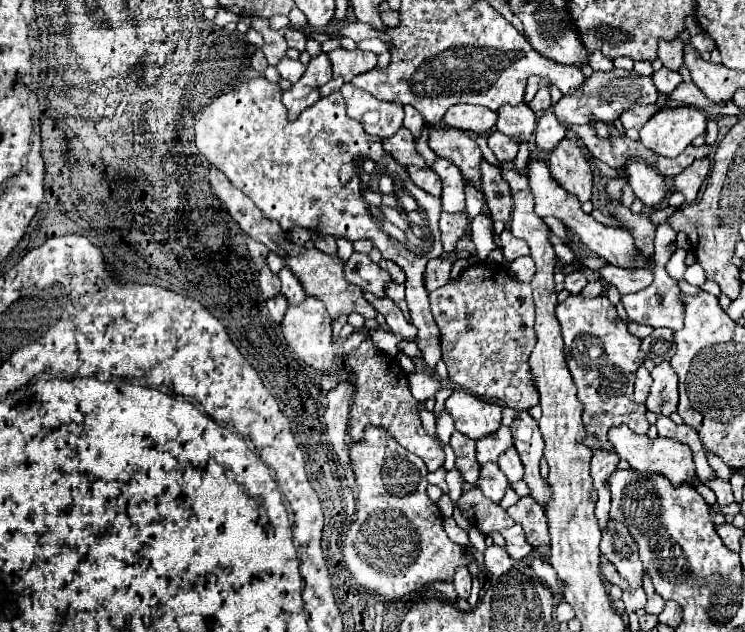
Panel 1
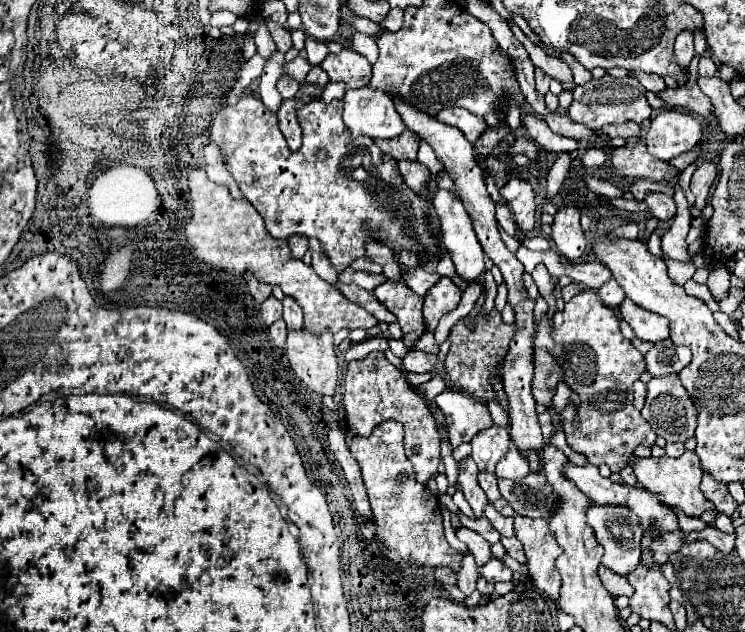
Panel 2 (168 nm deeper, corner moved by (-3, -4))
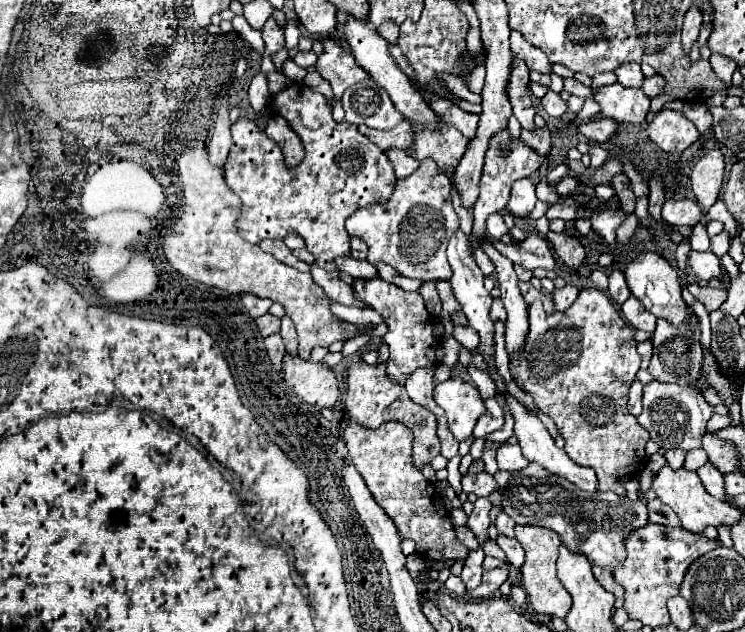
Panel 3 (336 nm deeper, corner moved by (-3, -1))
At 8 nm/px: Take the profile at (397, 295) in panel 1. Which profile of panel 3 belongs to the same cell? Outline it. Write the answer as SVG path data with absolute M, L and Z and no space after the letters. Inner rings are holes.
M381 278L357 280L353 288L357 292L357 298L363 300L365 304L369 304L373 310L377 310L389 326L389 332L383 336L383 340L389 344L391 354L387 360L387 372L393 380L405 384L407 376L415 368L437 366L435 350L440 342L433 336L433 328L425 326L429 322L429 312L425 310L425 304L423 304L423 298L419 292L405 292L393 284L385 284L385 280L381 280Z

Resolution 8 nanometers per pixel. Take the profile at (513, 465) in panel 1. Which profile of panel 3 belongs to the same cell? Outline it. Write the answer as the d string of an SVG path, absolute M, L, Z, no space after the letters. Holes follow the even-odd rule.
M503 444L497 450L497 464L499 464L499 470L515 472L515 470L523 470L529 462L525 460L519 444Z

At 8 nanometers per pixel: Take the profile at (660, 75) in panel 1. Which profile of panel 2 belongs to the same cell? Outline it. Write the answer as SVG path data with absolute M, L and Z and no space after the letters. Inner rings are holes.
M631 71L629 75L635 77L647 91L657 93L657 91L663 91L663 89L665 89L663 77L659 77L659 75L653 75L653 73L641 73L641 71Z

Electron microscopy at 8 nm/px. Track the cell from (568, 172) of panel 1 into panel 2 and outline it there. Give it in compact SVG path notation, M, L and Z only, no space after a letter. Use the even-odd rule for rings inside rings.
M567 205L561 211L557 211L553 223L551 239L557 245L559 253L569 261L579 259L585 251L585 235L579 225L579 219L581 219L581 211L575 209L573 205Z

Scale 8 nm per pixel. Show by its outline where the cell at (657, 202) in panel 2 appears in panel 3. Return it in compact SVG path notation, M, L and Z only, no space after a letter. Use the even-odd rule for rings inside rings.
M665 200L661 216L665 222L677 226L693 226L701 220L701 208L693 200Z

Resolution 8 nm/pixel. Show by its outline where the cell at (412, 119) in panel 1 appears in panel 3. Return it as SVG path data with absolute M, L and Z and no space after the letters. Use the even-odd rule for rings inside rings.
M425 158L417 172L397 180L395 192L385 204L369 204L347 218L347 232L361 238L369 246L367 260L371 264L387 262L403 276L421 280L449 280L451 266L445 256L449 238L459 228L459 218L453 212L449 176L431 160Z

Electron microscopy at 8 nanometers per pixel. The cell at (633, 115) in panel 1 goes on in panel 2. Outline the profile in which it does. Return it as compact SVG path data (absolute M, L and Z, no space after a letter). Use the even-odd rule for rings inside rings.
M629 121L629 123L621 123L621 125L609 125L609 127L603 127L601 133L607 135L609 139L613 139L613 137L629 139L629 137L637 137L637 135L639 135L639 125L633 123L633 121Z

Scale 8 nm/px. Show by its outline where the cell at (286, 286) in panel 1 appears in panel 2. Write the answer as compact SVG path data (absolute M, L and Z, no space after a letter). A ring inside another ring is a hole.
M291 297L283 299L283 321L287 329L303 329L303 311Z

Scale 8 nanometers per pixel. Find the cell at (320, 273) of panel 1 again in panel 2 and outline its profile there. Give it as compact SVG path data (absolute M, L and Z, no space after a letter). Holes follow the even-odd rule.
M187 167L183 171L183 183L189 187L189 217L185 221L185 237L189 251L195 261L205 263L213 269L225 273L257 273L257 279L267 285L279 285L287 297L293 297L303 313L303 329L311 333L321 333L329 329L337 333L341 329L371 329L379 325L373 315L363 307L347 301L333 285L319 281L311 265L291 257L287 241L267 235L261 215L249 201L237 201L229 195L229 189L217 189L219 183L213 183L205 175L205 167Z

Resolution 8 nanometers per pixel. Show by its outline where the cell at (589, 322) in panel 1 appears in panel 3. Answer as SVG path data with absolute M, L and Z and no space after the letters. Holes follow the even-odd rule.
M589 288L581 290L577 300L565 312L547 314L541 302L529 306L529 336L525 346L525 360L517 368L517 380L521 380L521 390L527 392L535 406L551 416L565 438L565 452L579 466L591 466L599 478L599 490L613 490L613 482L623 476L641 474L645 462L645 444L649 432L637 422L627 410L629 386L641 364L637 354L637 342L633 340L633 328L621 318L617 306L609 300L603 290Z

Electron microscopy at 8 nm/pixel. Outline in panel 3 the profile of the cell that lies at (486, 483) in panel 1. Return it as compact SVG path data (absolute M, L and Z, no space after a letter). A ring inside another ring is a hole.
M487 472L463 476L463 492L465 492L465 494L489 496L489 494L495 492L495 490L497 490L497 482L495 482L493 476L487 474Z

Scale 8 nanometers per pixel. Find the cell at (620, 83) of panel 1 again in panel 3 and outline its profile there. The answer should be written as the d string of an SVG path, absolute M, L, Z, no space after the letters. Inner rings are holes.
M619 82L595 88L591 98L601 104L601 116L617 122L643 122L651 100L641 88L625 88Z

